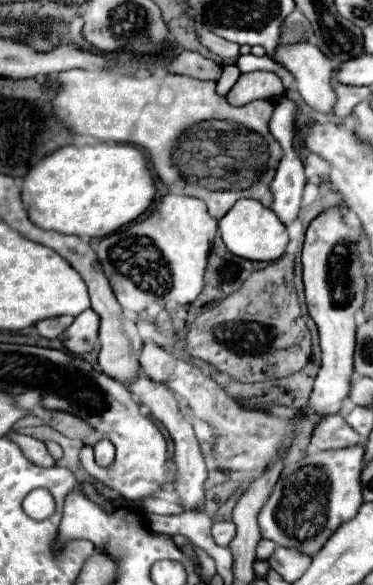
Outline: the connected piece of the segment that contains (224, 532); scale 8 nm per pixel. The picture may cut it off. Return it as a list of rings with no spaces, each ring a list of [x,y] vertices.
[[[214,522],[212,536],[214,536],[214,542],[218,546],[228,546],[232,542],[232,538],[236,536],[234,522]]]

